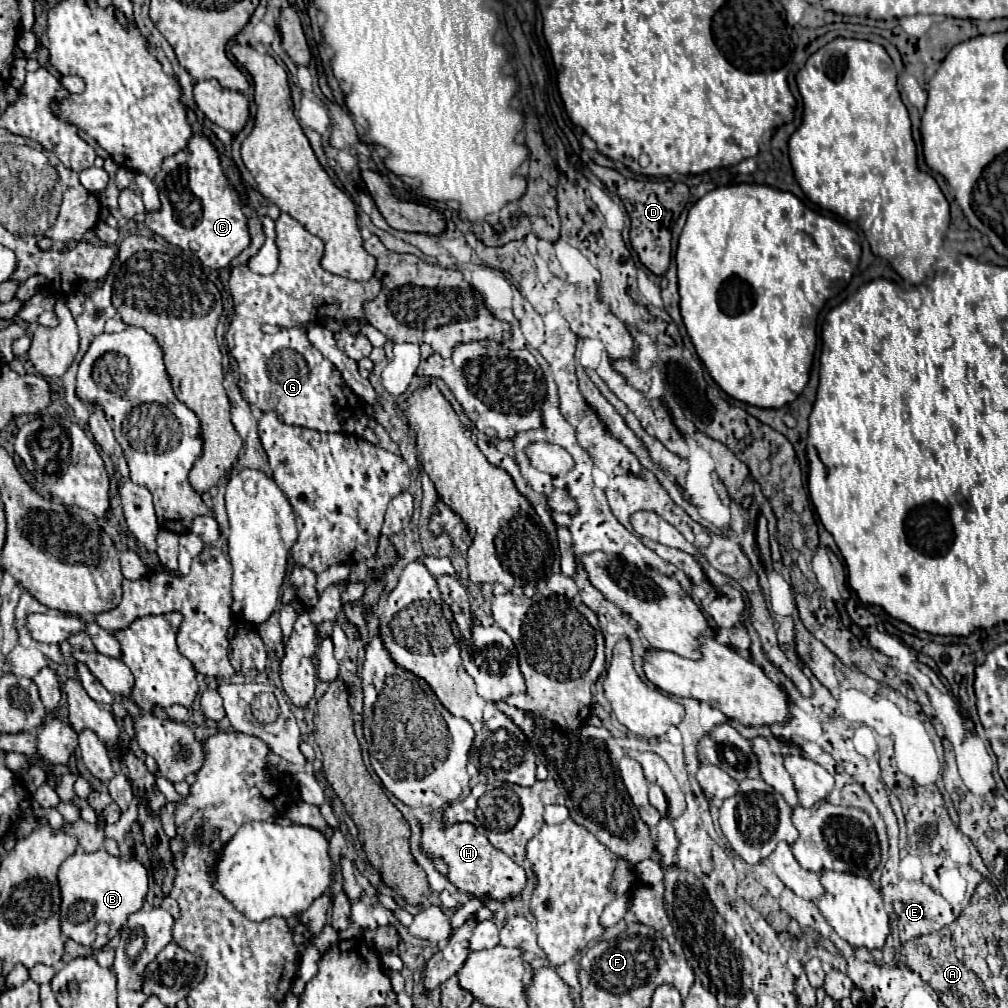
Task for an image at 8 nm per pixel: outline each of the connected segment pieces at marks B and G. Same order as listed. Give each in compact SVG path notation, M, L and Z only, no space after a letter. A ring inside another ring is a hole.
M104 849L96 851L96 853L76 851L60 865L58 885L60 885L60 897L62 897L62 903L60 903L62 933L68 939L72 939L84 947L102 949L126 925L128 917L142 907L144 897L148 893L148 873L134 857L112 857Z
M282 213L276 221L276 243L280 249L280 267L276 273L256 275L246 265L232 267L228 283L234 297L234 317L226 333L228 351L236 359L232 375L242 397L262 413L274 411L286 425L300 425L320 433L338 433L342 431L344 415L348 411L350 415L360 411L360 399L344 385L334 365L310 345L300 329L296 329L302 321L298 317L306 317L306 323L322 323L324 317L338 319L342 323L342 333L336 335L340 349L356 361L368 357L372 345L360 335L360 325L366 323L362 303L378 295L380 283L376 277L352 281L324 271L320 267L322 241L288 213ZM274 317L286 317L282 325L290 325L290 329L264 335L260 325L274 323Z

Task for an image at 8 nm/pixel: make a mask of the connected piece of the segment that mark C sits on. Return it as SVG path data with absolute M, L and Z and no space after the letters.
M192 135L186 149L178 151L176 155L166 157L160 171L154 175L154 185L158 187L162 207L158 211L146 213L144 225L150 231L154 231L156 235L160 235L162 239L166 239L168 243L172 243L184 251L192 251L206 267L210 267L210 269L228 267L230 261L250 245L250 233L248 233L246 215L242 211L240 195L236 189L232 189L230 181L226 179L226 175L220 167L218 151L204 135Z

